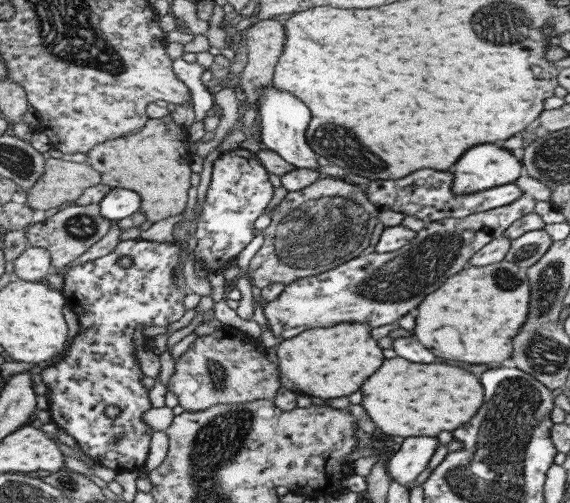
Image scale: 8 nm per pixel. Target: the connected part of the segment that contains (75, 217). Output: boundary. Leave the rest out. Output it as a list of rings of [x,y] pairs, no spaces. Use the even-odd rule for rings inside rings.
[[[73,204],[60,208],[55,214],[33,224],[24,232],[24,236],[29,247],[47,250],[50,256],[50,266],[58,269],[81,256],[99,238],[105,236],[111,224],[112,222],[99,214],[98,204],[84,206]]]

